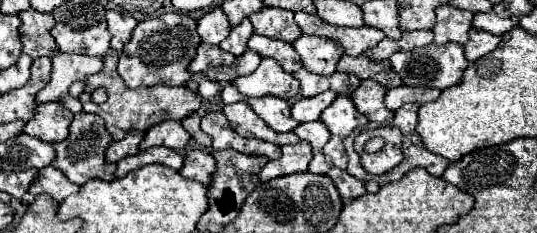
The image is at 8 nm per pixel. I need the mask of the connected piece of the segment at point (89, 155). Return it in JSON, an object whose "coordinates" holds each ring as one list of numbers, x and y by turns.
{"coordinates":[[75,113,75,119,69,129,69,137,63,143,53,143,57,157,51,163,55,169,61,169,69,181,75,185,85,185,89,179,103,179,103,181,113,181,115,179,115,165,105,163,105,149,111,143,111,135,105,129,105,121,99,115,91,113]]}

